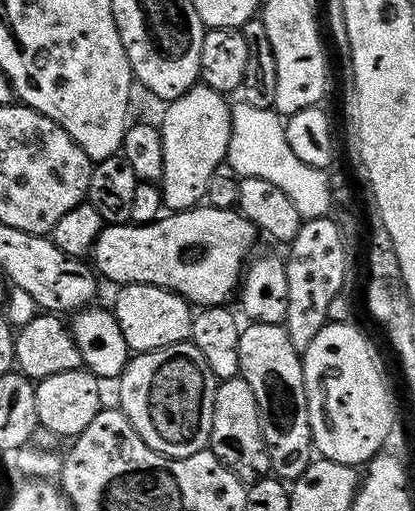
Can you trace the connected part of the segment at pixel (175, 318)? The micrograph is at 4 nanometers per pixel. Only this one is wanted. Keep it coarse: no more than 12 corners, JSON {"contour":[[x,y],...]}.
{"contour":[[153,284],[118,287],[128,351],[186,342],[192,303]]}

